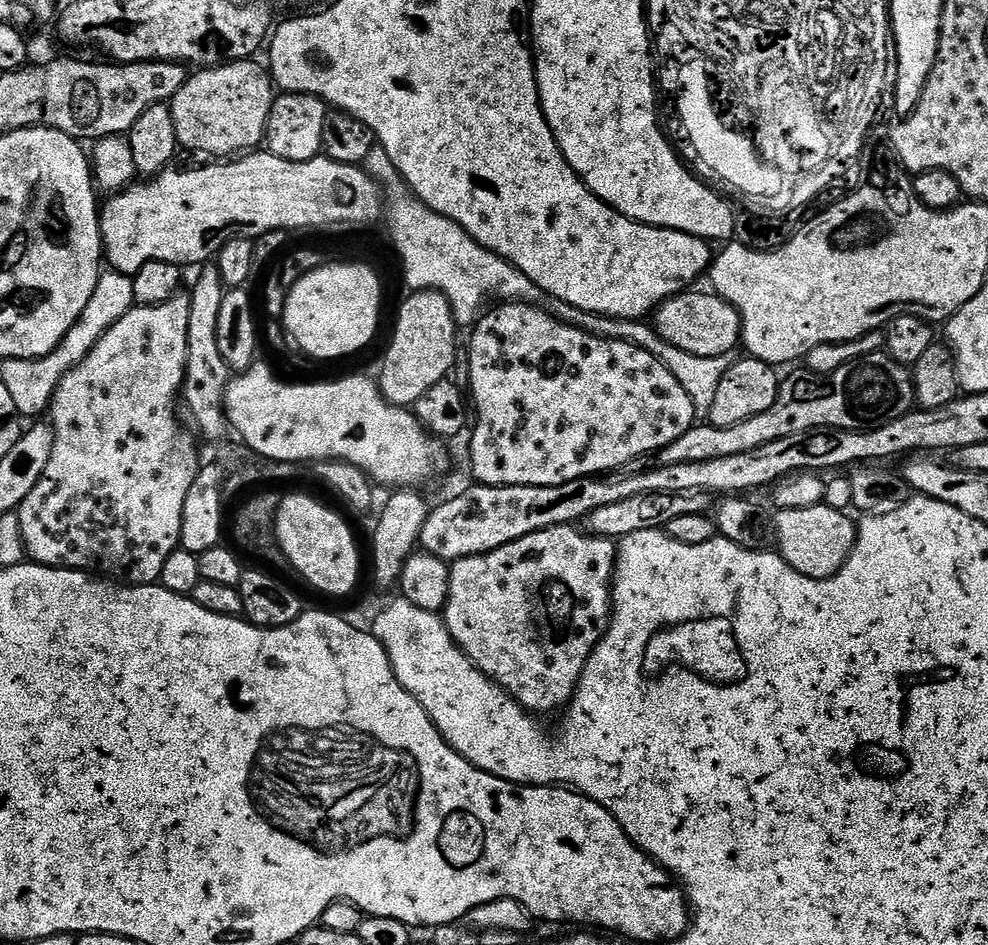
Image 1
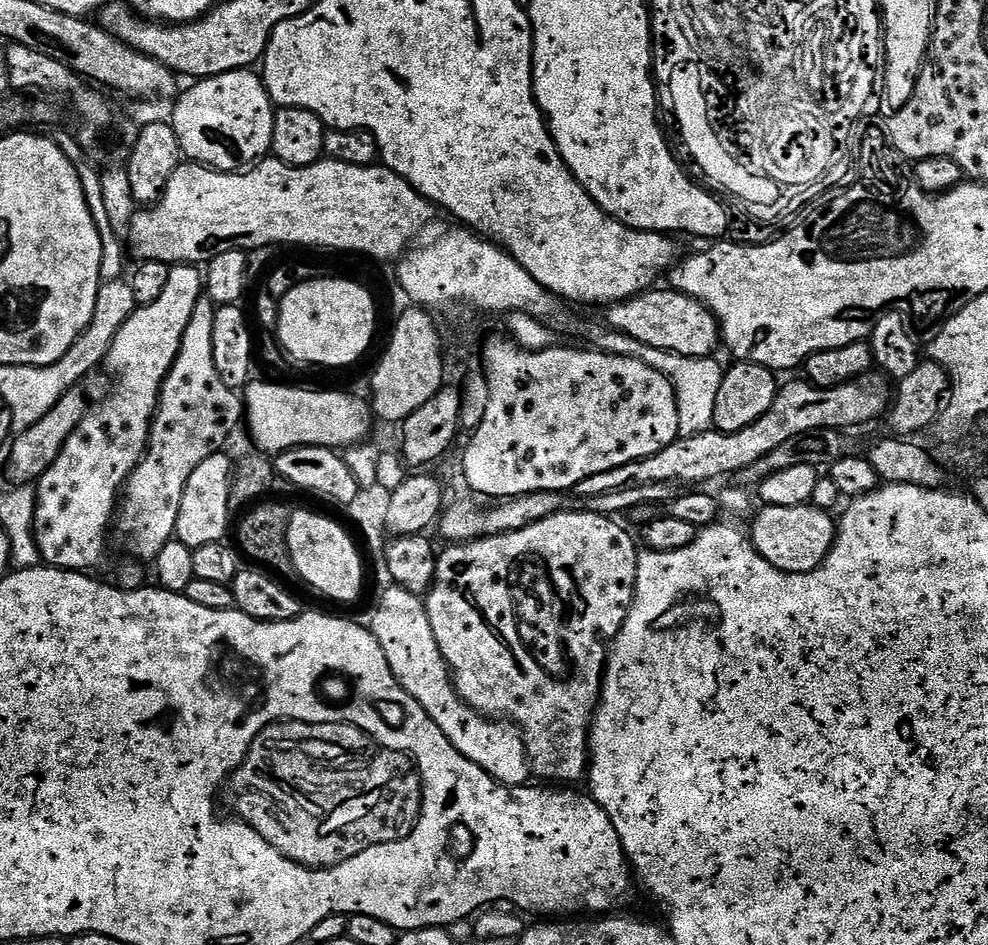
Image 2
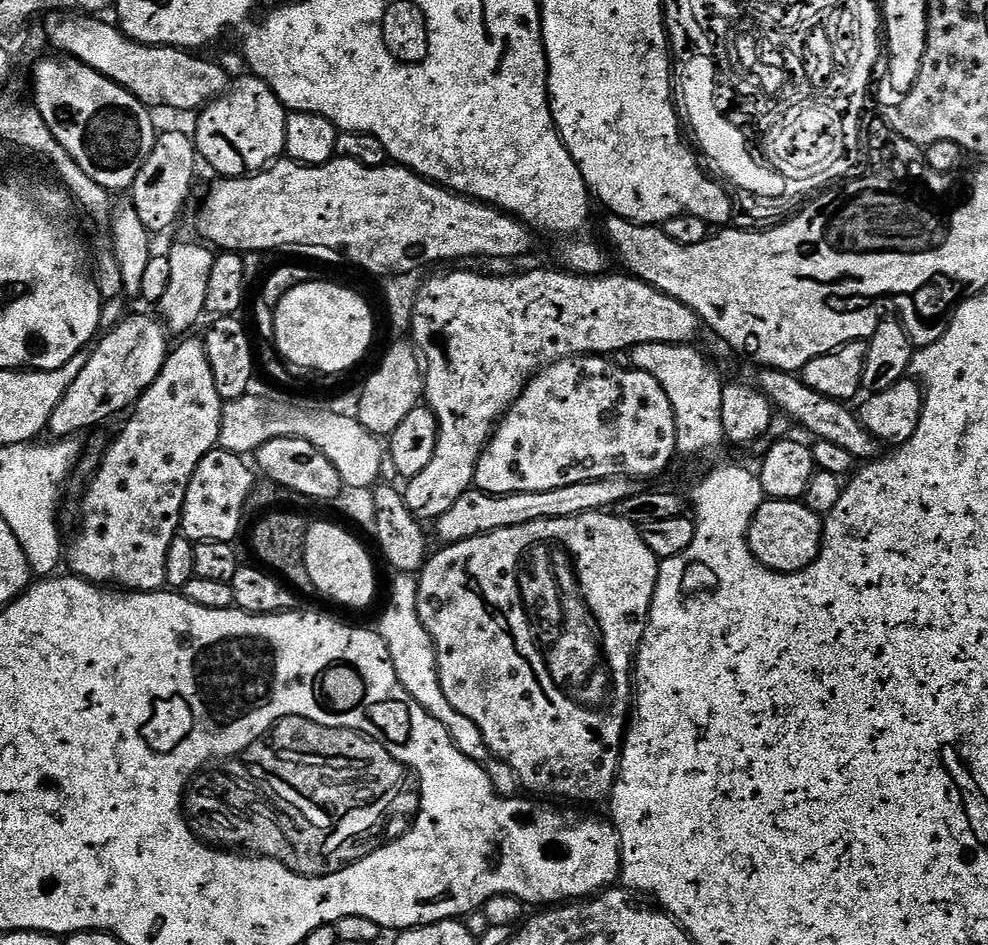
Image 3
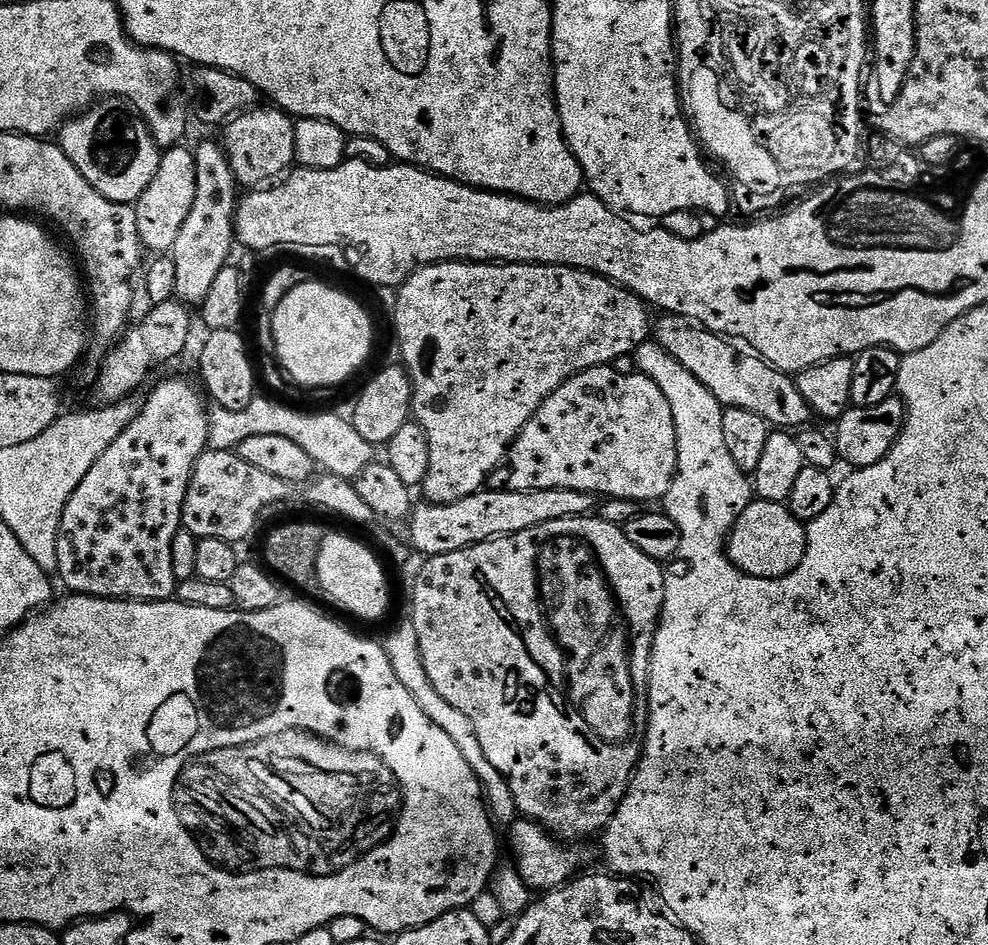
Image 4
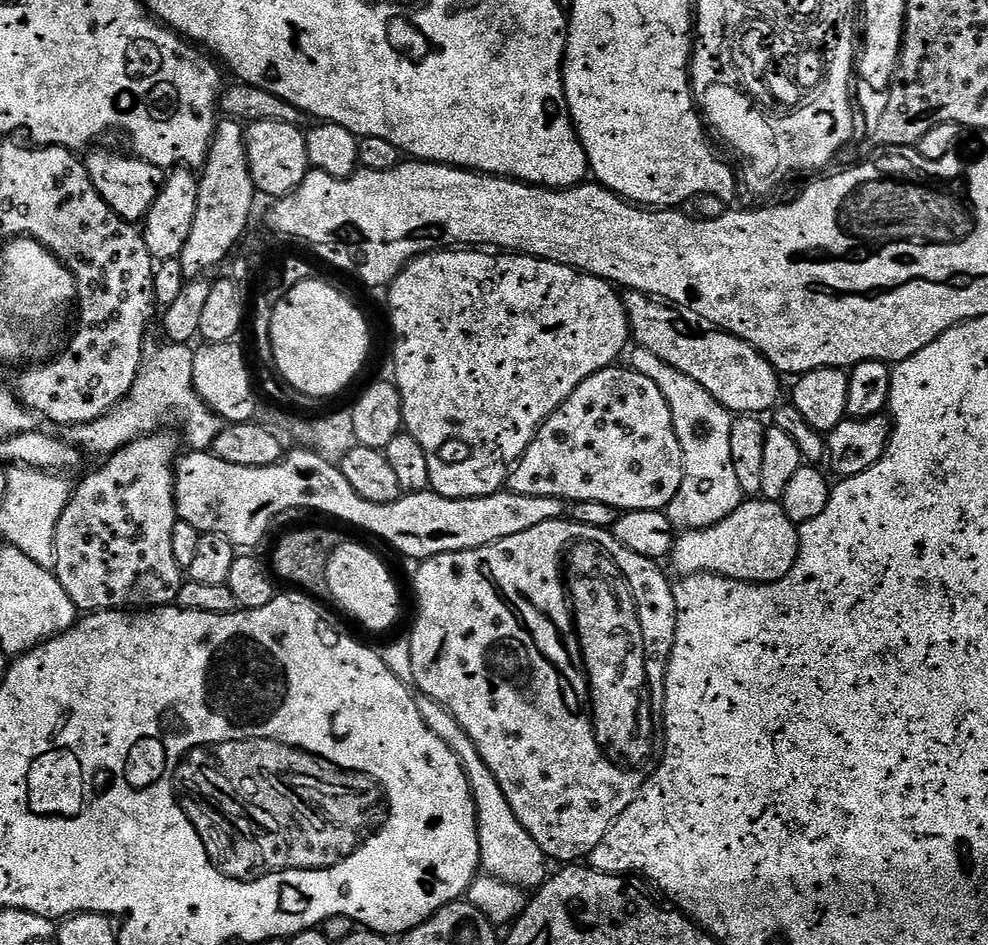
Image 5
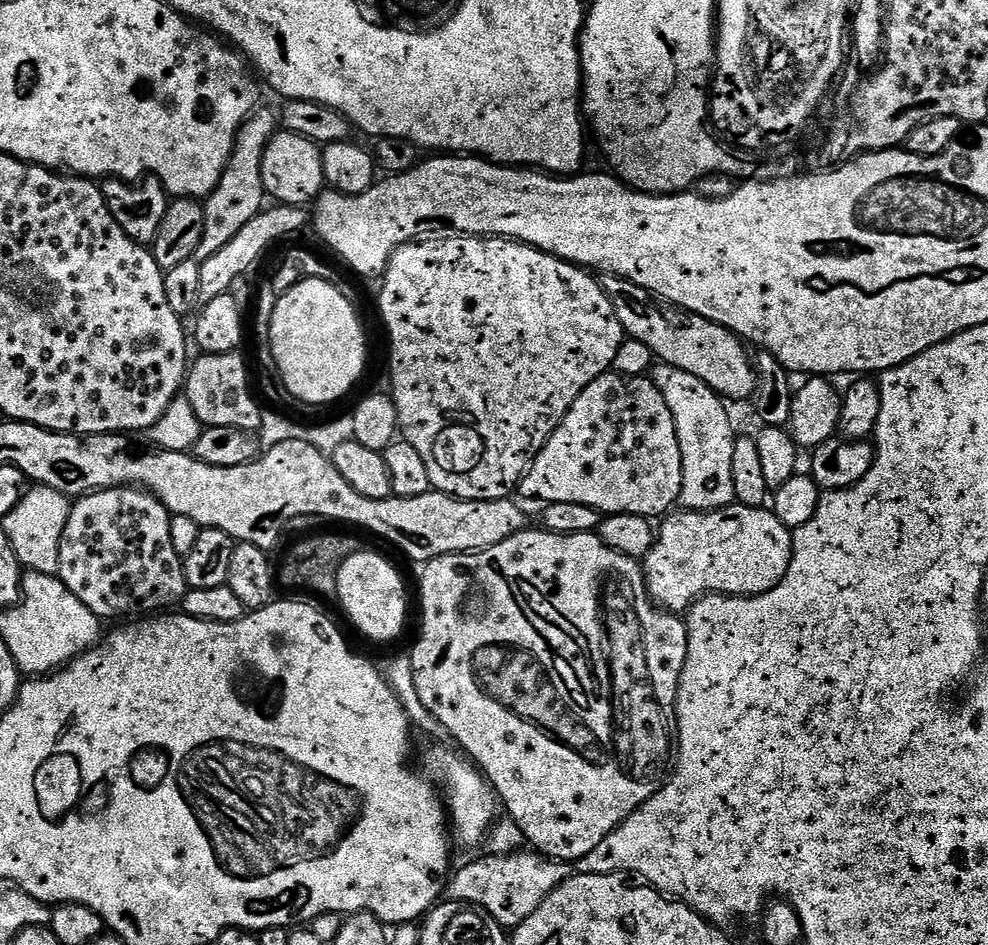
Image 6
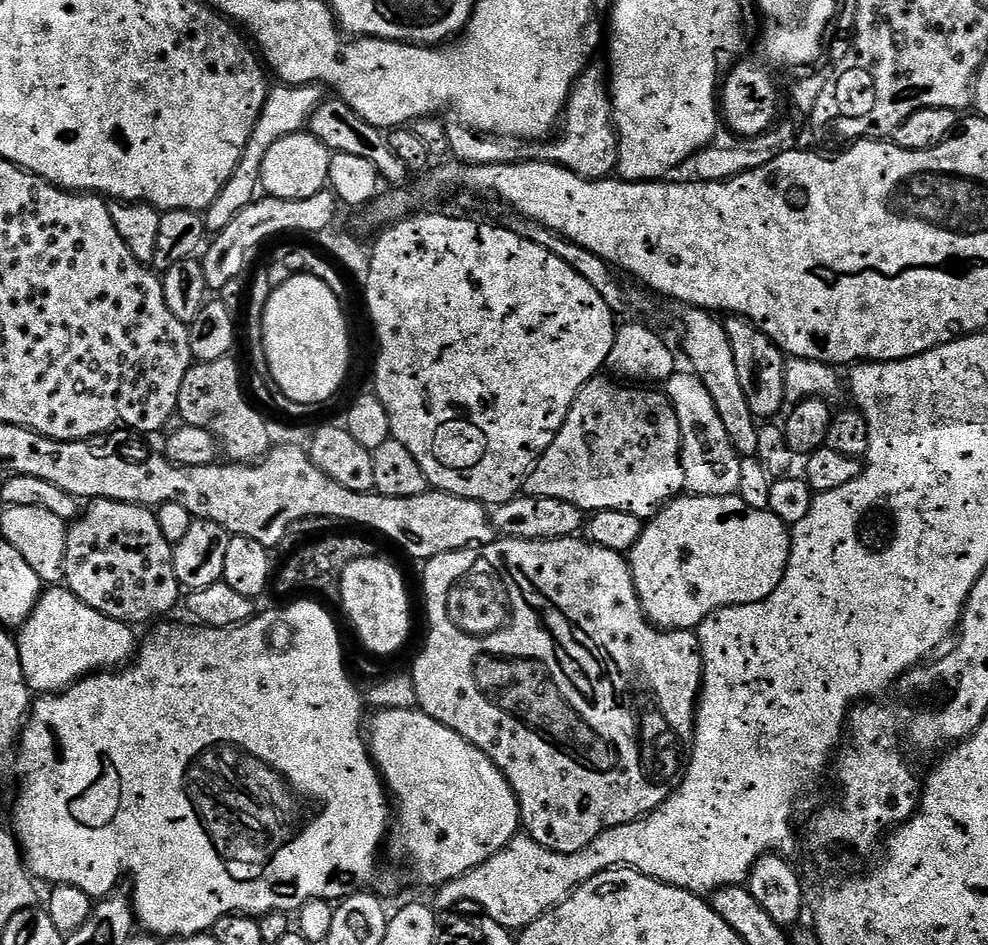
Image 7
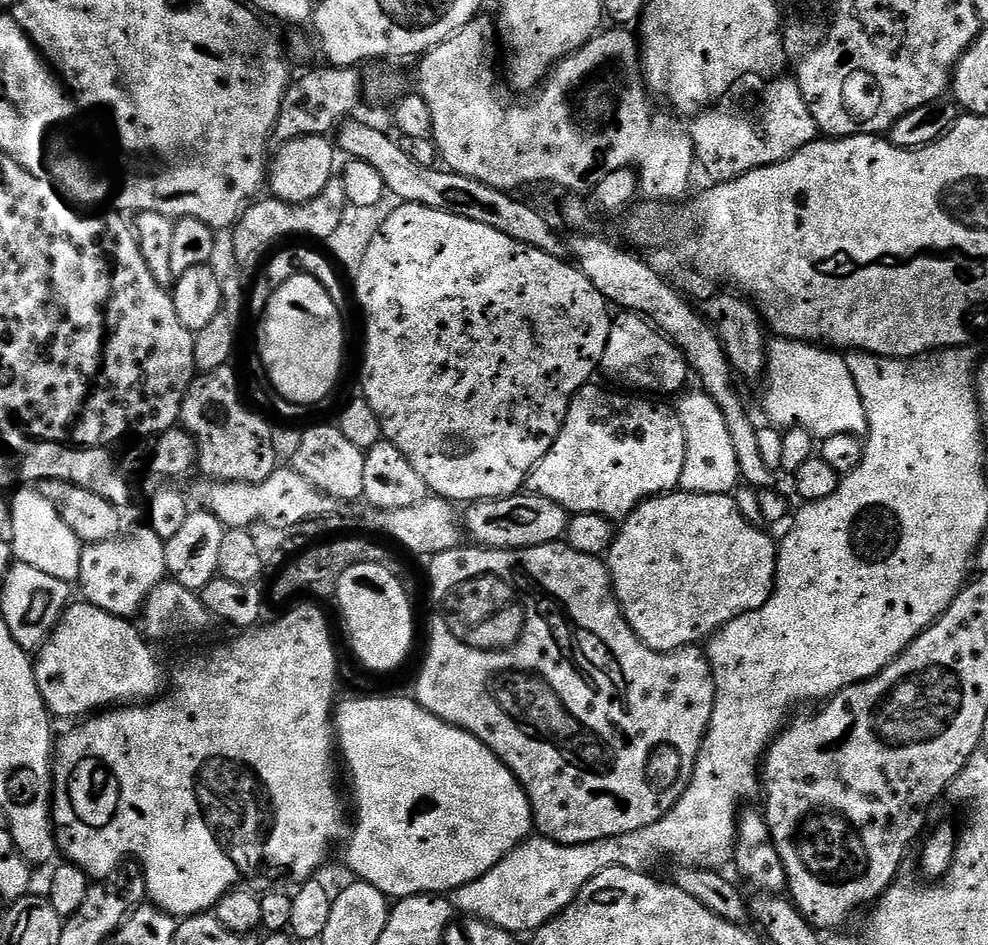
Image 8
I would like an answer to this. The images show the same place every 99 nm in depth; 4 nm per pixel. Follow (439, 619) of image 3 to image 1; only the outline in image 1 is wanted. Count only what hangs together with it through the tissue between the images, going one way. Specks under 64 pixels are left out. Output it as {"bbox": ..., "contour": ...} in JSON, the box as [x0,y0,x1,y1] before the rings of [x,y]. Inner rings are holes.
{"bbox":[442,524,617,714],"contour":[[[555,524],[552,528],[547,528],[546,530],[538,530],[534,534],[526,534],[526,538],[518,538],[518,542],[510,542],[506,546],[498,546],[498,550],[490,550],[486,554],[481,556],[471,556],[470,558],[462,558],[461,560],[451,561],[449,567],[449,590],[448,590],[448,600],[444,604],[444,610],[442,613],[442,619],[444,622],[444,627],[447,628],[448,633],[452,635],[452,640],[458,647],[464,651],[465,654],[469,656],[473,664],[476,665],[476,669],[483,674],[483,676],[488,676],[490,679],[496,683],[499,688],[504,689],[512,699],[517,700],[520,703],[521,708],[527,710],[532,714],[540,714],[536,712],[552,712],[555,708],[563,709],[565,705],[569,703],[570,697],[576,687],[577,680],[580,679],[582,670],[586,666],[586,662],[590,658],[590,654],[594,649],[596,649],[596,643],[600,641],[601,635],[608,631],[608,621],[610,619],[610,601],[612,598],[612,578],[614,575],[614,561],[616,558],[617,545],[613,541],[606,540],[602,536],[593,536],[579,527],[570,524]]]}

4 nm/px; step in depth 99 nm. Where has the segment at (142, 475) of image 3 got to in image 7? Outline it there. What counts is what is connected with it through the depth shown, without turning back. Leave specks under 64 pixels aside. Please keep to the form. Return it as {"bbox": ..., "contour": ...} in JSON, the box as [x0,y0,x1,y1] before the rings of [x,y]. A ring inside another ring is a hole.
{"bbox":[64,500,182,626],"contour":[[[94,500],[83,509],[82,515],[68,528],[64,584],[86,606],[129,626],[144,624],[155,616],[164,616],[176,603],[181,603],[182,589],[178,574],[174,574],[173,544],[166,542],[162,526],[151,508],[113,500]]]}

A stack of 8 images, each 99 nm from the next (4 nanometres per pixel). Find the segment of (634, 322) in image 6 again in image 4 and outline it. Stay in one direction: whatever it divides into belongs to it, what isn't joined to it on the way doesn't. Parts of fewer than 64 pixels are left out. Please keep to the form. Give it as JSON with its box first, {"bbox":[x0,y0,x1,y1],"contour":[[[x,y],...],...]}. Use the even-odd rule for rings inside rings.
{"bbox":[654,314,813,430],"contour":[[[671,314],[659,318],[661,320],[654,324],[655,343],[682,362],[682,366],[686,366],[686,370],[690,370],[725,408],[750,410],[776,430],[799,430],[813,423],[812,408],[806,398],[802,398],[795,379],[789,373],[779,372],[755,354],[739,352],[735,343],[704,328],[694,318]]]}

